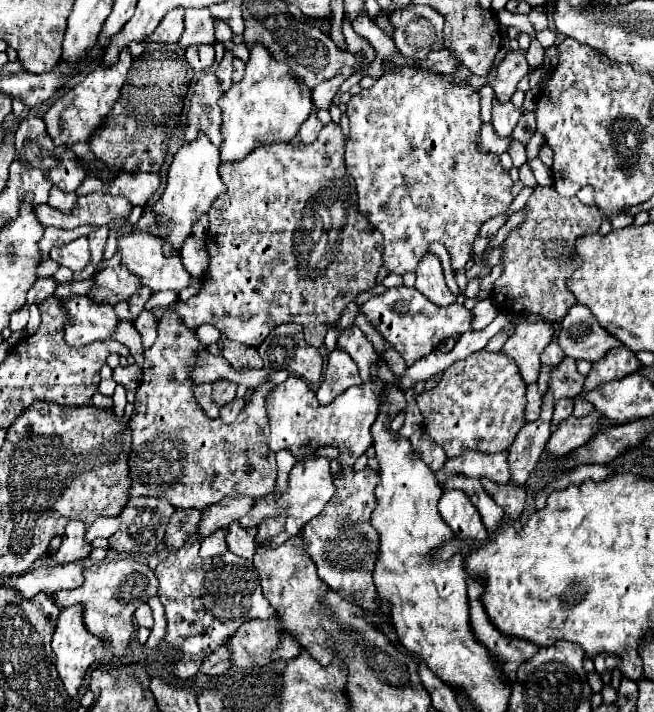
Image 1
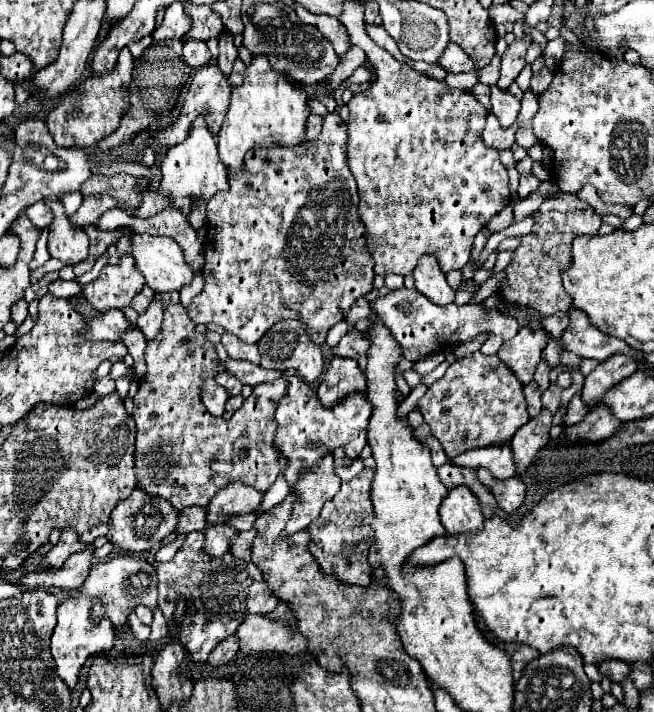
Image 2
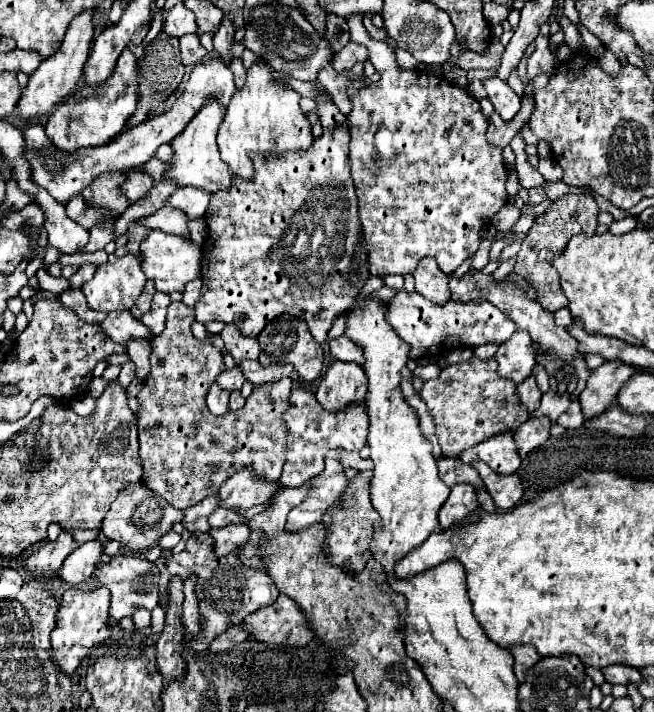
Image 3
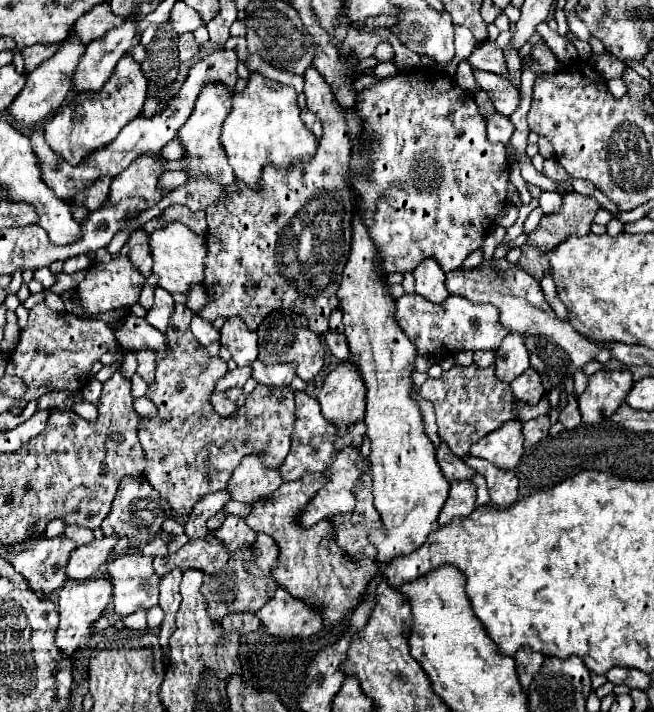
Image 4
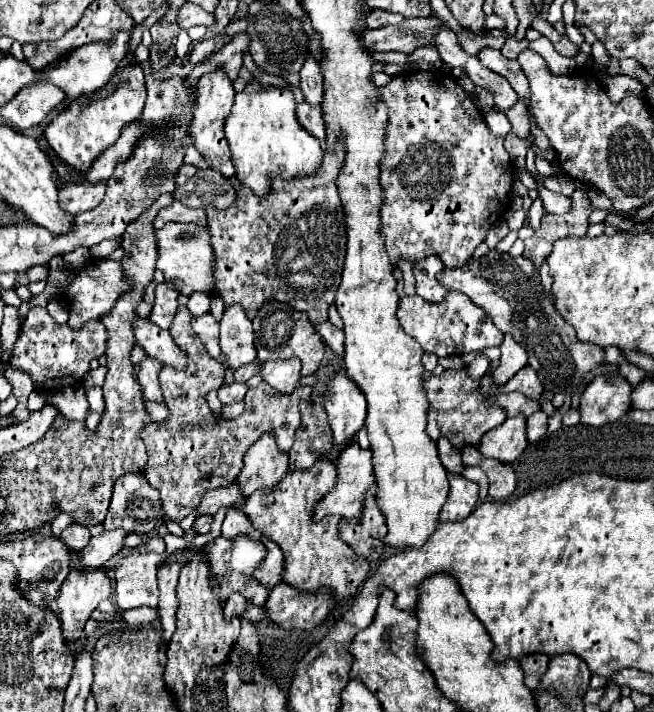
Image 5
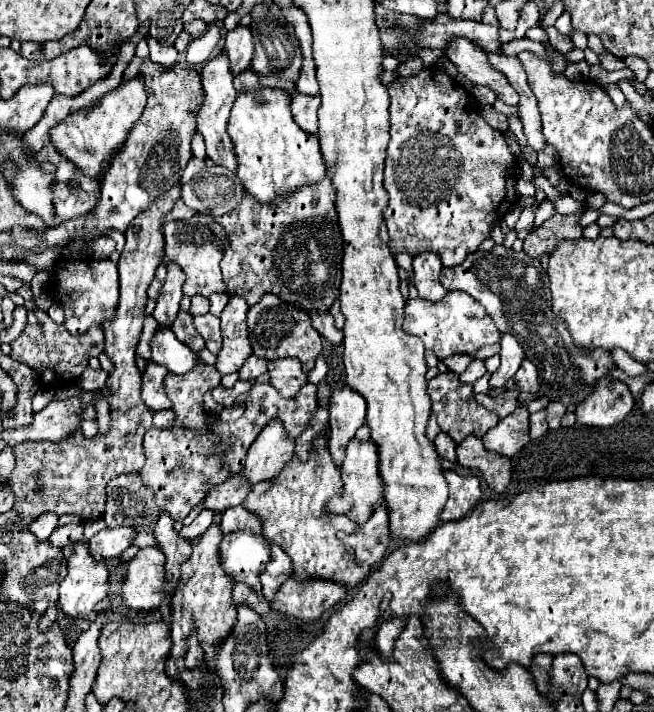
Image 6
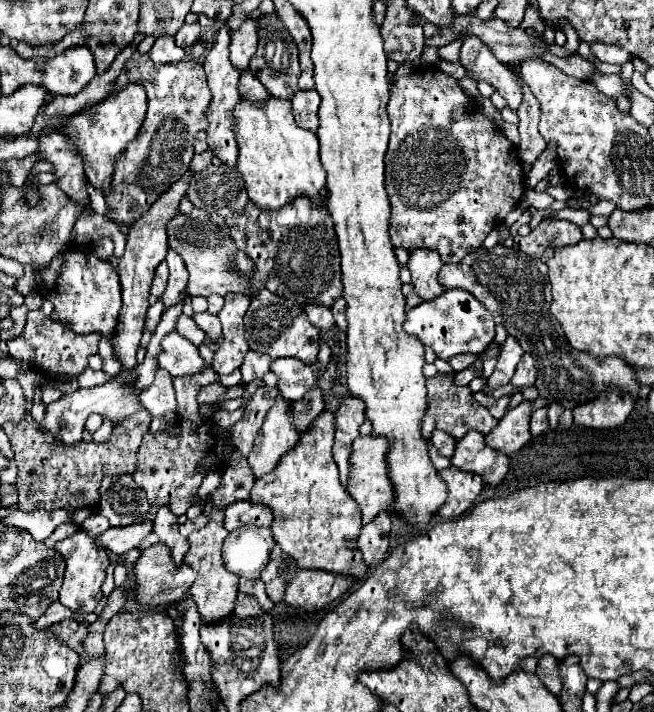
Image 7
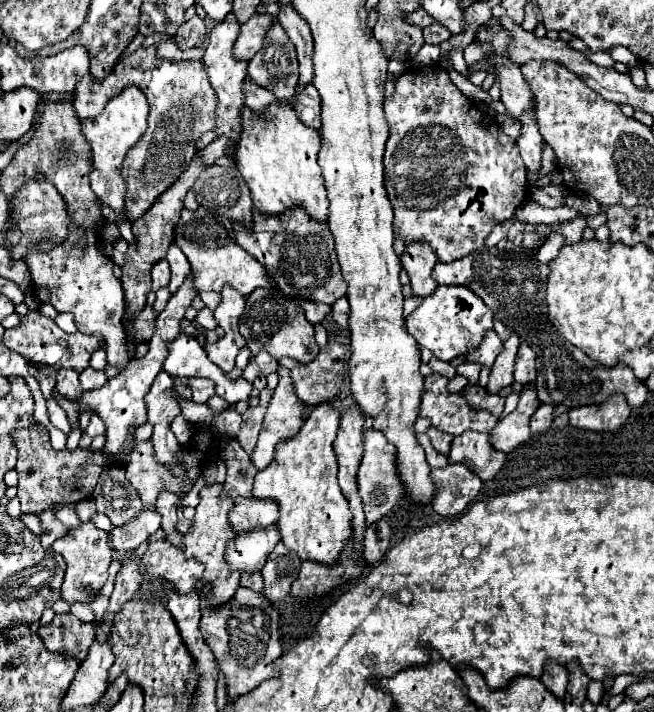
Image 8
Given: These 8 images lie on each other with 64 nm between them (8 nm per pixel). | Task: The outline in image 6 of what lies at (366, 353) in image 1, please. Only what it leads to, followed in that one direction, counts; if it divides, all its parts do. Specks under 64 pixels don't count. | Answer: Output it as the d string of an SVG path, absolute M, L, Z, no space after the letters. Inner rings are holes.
M310 312L310 320L312 320L312 326L324 336L328 338L332 344L340 344L342 342L342 330L338 330L334 326L334 318L326 312Z

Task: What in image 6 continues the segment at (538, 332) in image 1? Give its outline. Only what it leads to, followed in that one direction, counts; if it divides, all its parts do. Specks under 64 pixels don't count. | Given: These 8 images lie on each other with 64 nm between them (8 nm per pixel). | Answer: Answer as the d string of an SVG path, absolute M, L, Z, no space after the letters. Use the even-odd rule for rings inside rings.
M504 334L502 340L500 340L500 346L502 346L502 350L500 350L500 358L502 358L500 368L490 376L490 386L494 386L494 388L504 386L516 374L516 370L520 368L520 362L524 360L524 350L516 342L514 336Z

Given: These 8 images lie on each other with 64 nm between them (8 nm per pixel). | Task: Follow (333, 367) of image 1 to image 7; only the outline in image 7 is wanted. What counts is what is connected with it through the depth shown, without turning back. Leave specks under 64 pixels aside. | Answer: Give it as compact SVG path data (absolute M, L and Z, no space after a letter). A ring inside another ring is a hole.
M346 398L336 412L336 440L334 440L334 460L340 470L340 484L348 488L348 472L352 470L350 454L356 436L360 434L358 428L364 424L364 404L358 398Z

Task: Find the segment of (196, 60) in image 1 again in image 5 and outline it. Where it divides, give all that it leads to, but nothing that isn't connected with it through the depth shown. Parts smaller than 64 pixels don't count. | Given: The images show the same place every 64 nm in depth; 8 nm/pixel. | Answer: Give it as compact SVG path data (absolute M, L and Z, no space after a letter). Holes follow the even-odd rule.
M182 30L178 34L178 42L176 42L176 54L178 58L184 58L188 52L190 52L190 46L192 46L192 40L188 38L188 34Z

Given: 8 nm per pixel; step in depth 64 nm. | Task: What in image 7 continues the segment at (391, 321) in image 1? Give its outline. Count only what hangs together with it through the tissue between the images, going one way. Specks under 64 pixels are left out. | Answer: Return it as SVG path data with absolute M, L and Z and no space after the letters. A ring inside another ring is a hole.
M444 290L436 300L418 304L406 312L404 330L416 336L426 348L432 348L438 358L450 360L456 354L478 354L494 340L494 320L492 314L476 300L470 292L464 290Z

